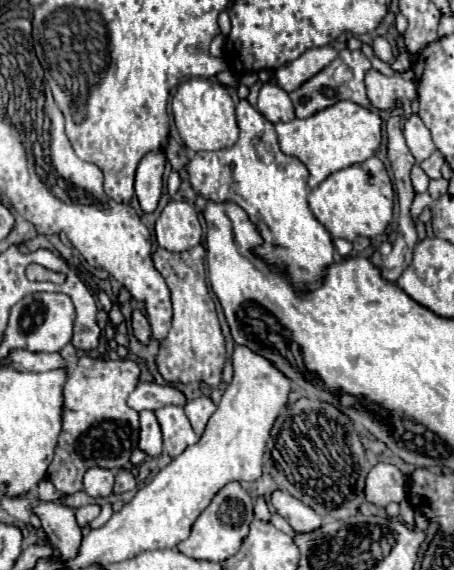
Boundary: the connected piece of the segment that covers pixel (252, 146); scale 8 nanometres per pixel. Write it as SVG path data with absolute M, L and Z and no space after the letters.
M248 100L238 102L236 120L240 128L238 142L226 150L196 152L188 162L190 182L208 200L230 200L244 208L264 238L264 244L254 252L266 262L286 268L296 286L316 288L334 260L334 246L332 236L308 208L308 170L298 158L290 158L280 150L274 124L252 108Z

